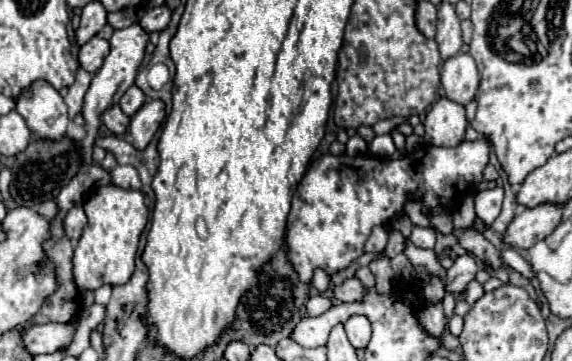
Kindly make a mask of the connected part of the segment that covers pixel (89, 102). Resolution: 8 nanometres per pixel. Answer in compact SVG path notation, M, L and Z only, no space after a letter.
M132 24L132 26L126 26L126 28L120 28L120 30L114 30L112 38L110 38L110 54L106 56L104 64L100 66L100 70L94 74L92 78L92 84L86 92L86 98L84 98L84 108L82 108L82 114L86 118L86 132L88 136L84 140L80 140L80 150L82 150L82 156L84 156L84 162L92 162L92 146L94 146L94 138L98 136L98 128L100 128L100 114L116 104L120 100L120 96L134 84L134 78L136 78L136 72L138 72L138 66L142 64L144 60L144 50L150 42L150 34L146 30L142 30L140 24Z

